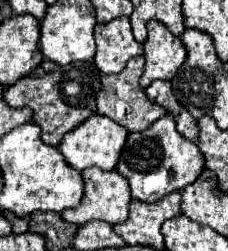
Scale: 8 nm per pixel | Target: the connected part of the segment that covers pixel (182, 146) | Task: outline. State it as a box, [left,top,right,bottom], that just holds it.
[116,115,204,201]

